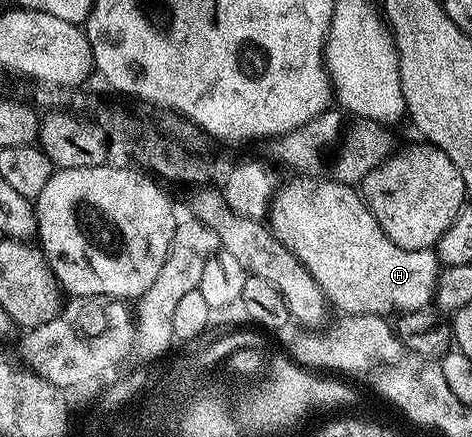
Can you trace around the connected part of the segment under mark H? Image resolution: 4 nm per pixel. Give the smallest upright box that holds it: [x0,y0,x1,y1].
[271,180,439,315]

